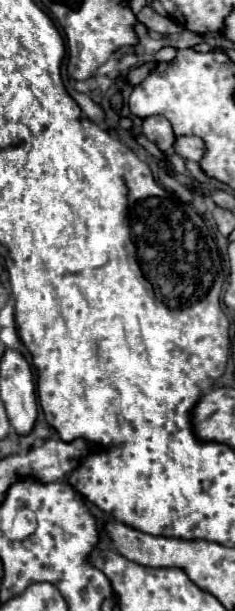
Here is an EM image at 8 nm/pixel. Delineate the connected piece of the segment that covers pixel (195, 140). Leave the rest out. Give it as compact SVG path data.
M181 136L175 140L175 150L185 160L201 160L205 154L205 142L199 136Z

